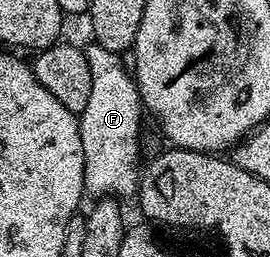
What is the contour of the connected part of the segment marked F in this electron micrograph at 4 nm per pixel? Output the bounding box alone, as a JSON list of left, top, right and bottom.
[79,44,141,200]

